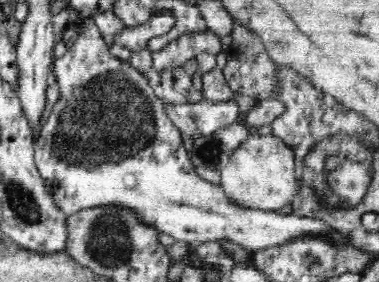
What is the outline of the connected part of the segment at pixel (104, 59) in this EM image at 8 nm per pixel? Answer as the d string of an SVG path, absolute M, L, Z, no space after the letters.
M86 16L81 18L79 21L79 34L77 34L77 40L69 46L69 50L66 50L66 54L61 58L55 60L52 65L52 72L55 75L56 81L59 84L60 97L55 102L54 106L51 106L51 112L49 112L49 118L45 122L44 128L37 142L34 142L35 149L35 162L41 176L47 181L47 187L52 194L55 204L63 211L63 214L70 215L75 211L81 210L83 207L99 206L103 203L113 203L113 205L125 205L125 207L131 207L139 213L139 217L159 229L159 232L165 232L173 236L176 240L183 240L189 242L192 246L197 246L197 244L205 241L231 241L235 244L244 246L250 252L255 252L261 247L266 247L267 245L276 245L277 243L282 243L285 239L289 237L296 237L297 235L304 235L309 233L313 236L327 235L331 237L333 241L337 243L344 243L349 241L344 238L342 234L333 231L331 227L327 226L322 219L309 218L295 215L293 213L282 215L279 211L265 212L263 210L248 209L239 206L233 200L231 200L227 193L223 190L223 187L215 185L207 180L204 180L195 171L194 164L191 162L189 152L183 146L183 136L179 131L171 117L167 115L167 109L165 109L165 102L162 98L157 96L157 93L153 91L153 88L149 85L147 78L143 76L139 70L135 70L131 66L129 60L121 60L117 56L111 54L111 45L109 42L105 42L105 36L99 32L99 26L94 22L93 19Z

